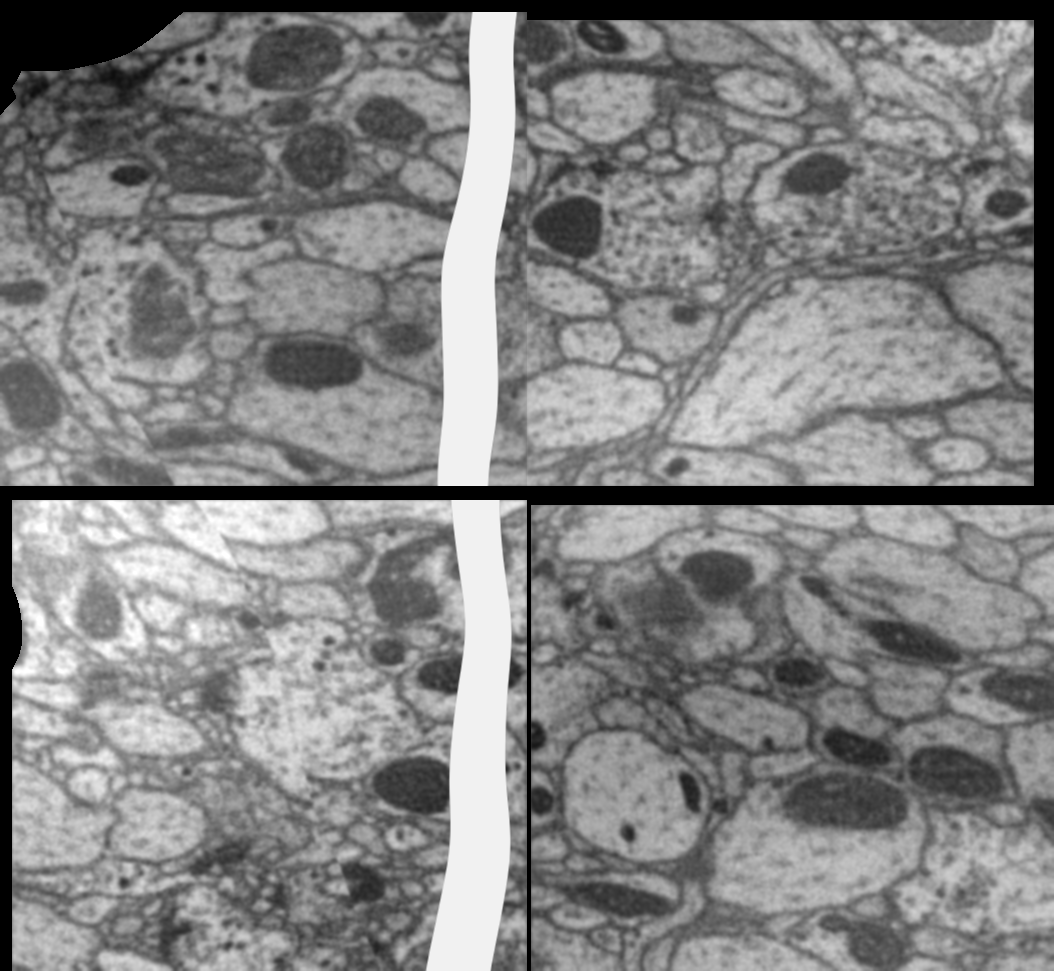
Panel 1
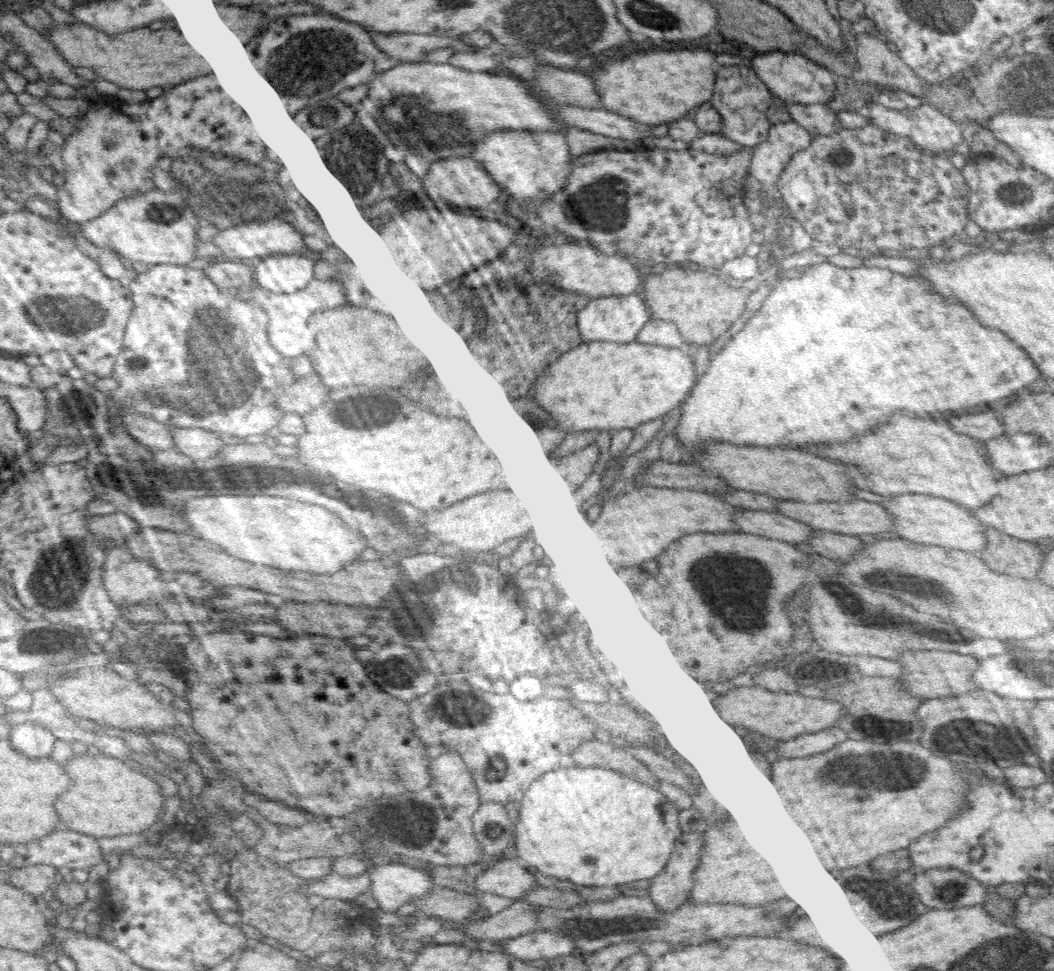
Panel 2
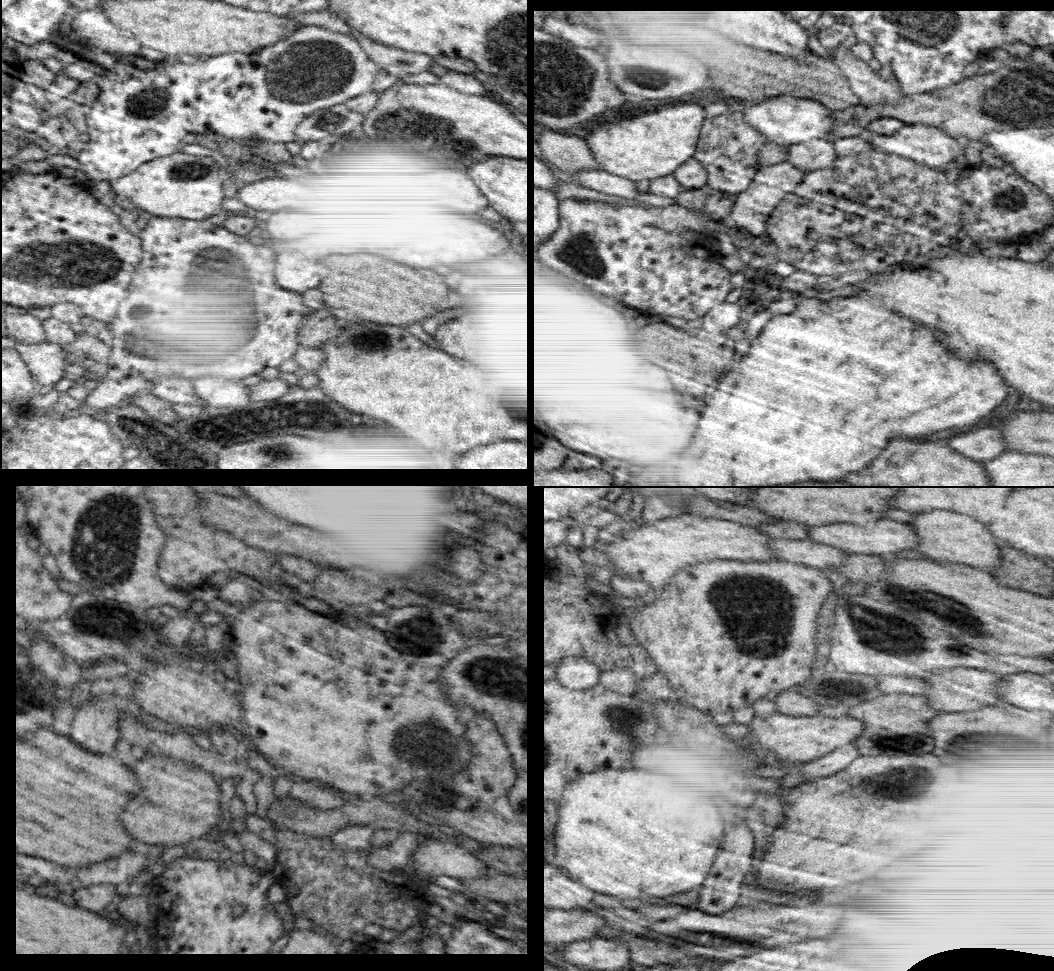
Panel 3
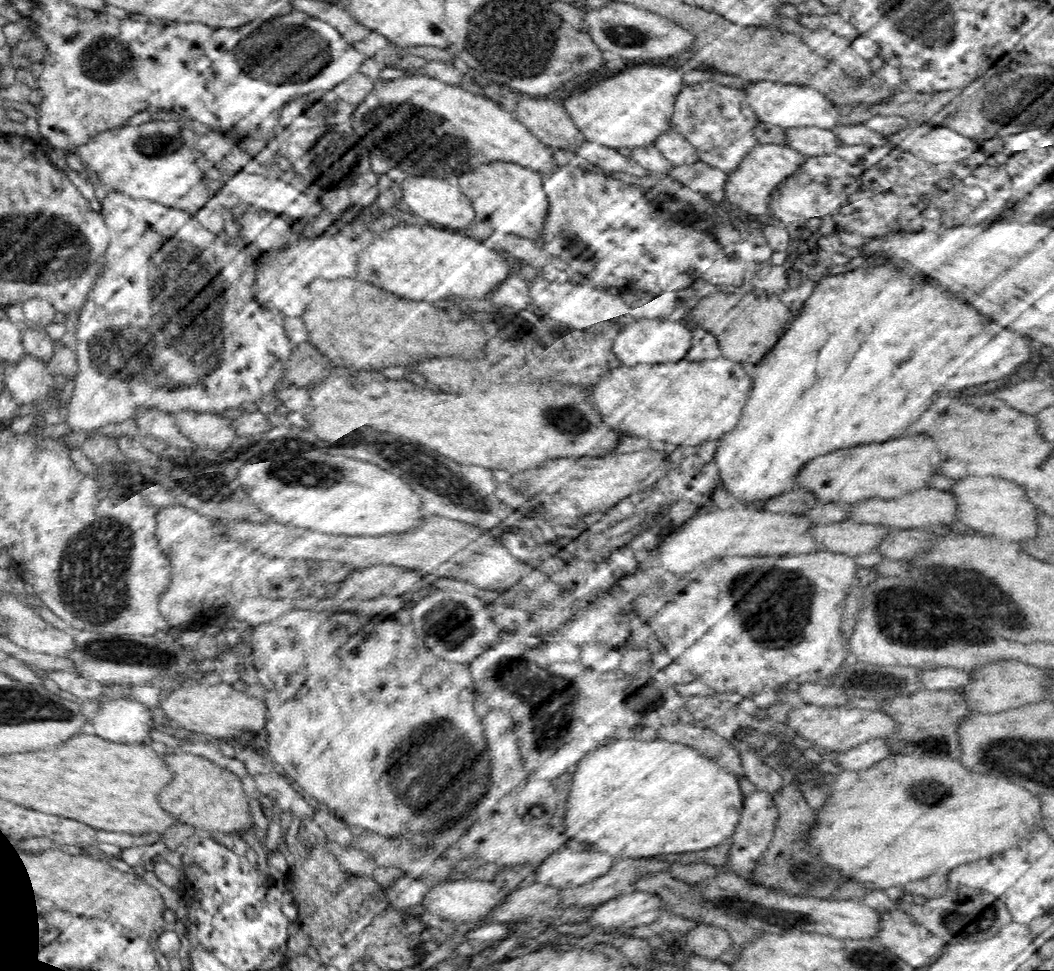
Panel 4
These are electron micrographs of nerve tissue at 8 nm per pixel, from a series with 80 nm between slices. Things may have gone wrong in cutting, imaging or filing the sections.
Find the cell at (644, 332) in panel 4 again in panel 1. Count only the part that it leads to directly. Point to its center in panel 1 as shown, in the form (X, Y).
(598, 341)

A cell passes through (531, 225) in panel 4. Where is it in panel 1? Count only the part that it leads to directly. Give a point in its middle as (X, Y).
(526, 166)

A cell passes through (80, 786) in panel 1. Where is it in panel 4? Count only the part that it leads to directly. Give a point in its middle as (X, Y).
(125, 721)

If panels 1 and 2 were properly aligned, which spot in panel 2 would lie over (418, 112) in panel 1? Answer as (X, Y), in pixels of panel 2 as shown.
(440, 107)

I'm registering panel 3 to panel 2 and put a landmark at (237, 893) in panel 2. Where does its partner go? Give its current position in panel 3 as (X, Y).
(278, 881)

